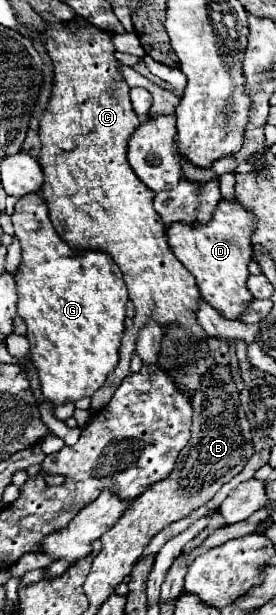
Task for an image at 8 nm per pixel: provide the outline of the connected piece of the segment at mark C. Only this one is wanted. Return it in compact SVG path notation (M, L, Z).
M50 23L46 29L46 49L54 61L54 87L50 103L40 119L42 151L38 163L44 169L44 185L40 193L48 205L56 233L72 249L104 251L124 273L130 299L136 307L136 317L134 325L126 329L120 349L134 351L136 335L148 321L156 321L160 327L180 325L196 335L198 341L206 341L206 331L196 323L196 309L200 303L200 289L196 287L196 279L170 251L166 243L166 227L152 207L154 193L136 177L136 173L132 173L132 167L126 161L128 139L140 127L140 119L132 111L128 97L130 87L118 69L120 63L114 59L116 49L110 37L110 33L92 25L78 27L74 23Z

